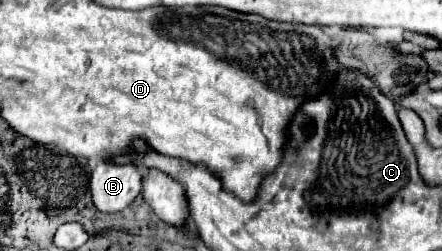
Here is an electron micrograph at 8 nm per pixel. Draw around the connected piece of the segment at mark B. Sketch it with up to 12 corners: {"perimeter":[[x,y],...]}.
{"perimeter":[[97,161],[89,189],[99,211],[121,211],[141,193],[131,163]]}

